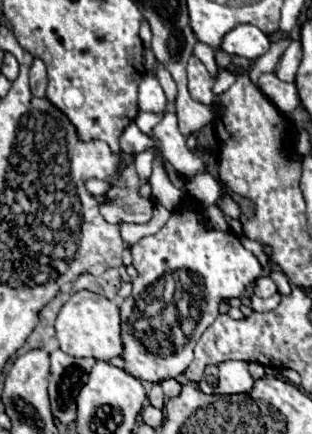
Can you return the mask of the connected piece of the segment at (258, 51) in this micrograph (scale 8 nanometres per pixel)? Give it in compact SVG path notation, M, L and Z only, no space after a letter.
M240 25L232 29L224 41L222 41L222 51L224 53L242 53L242 57L248 59L258 59L262 57L270 47L268 37L254 25Z

